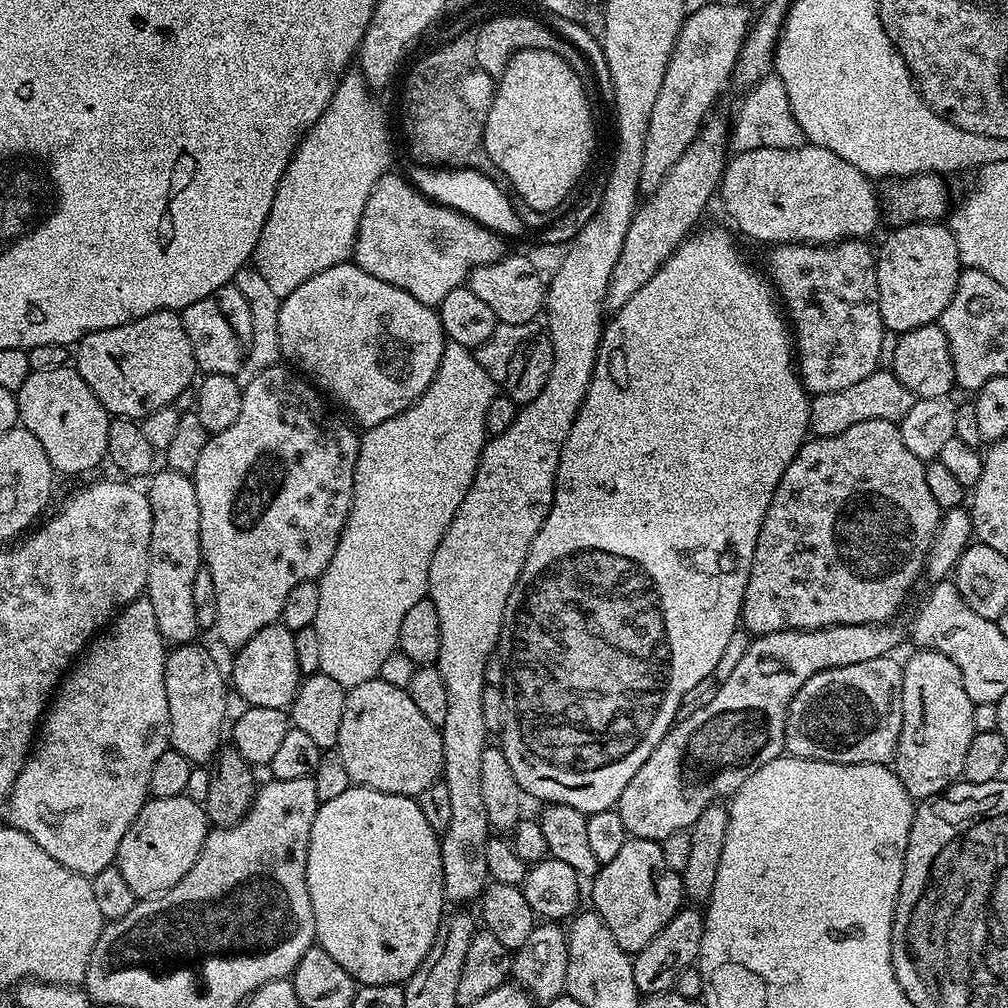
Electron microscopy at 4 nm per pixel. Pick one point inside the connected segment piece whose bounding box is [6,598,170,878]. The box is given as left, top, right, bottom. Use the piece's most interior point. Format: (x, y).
(86, 778)

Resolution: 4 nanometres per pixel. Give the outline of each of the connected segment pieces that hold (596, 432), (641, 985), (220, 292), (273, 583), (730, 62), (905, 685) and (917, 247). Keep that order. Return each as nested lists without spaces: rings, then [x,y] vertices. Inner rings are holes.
[[[703,228],[693,231],[688,239],[683,240],[674,250],[674,254],[670,254],[670,258],[658,270],[658,274],[654,274],[654,278],[650,278],[650,282],[646,282],[646,286],[642,286],[642,290],[638,290],[638,294],[634,294],[634,298],[630,298],[630,302],[626,302],[626,306],[618,309],[605,323],[604,337],[600,339],[600,349],[590,382],[590,390],[586,394],[586,398],[578,410],[578,418],[574,422],[574,426],[570,426],[570,434],[562,446],[562,454],[556,471],[556,493],[552,499],[550,514],[546,518],[546,522],[542,522],[542,530],[538,530],[538,534],[526,554],[526,562],[522,566],[518,582],[506,602],[504,625],[500,631],[498,645],[498,654],[506,666],[506,678],[502,685],[506,698],[506,726],[502,733],[502,739],[504,739],[502,747],[506,754],[506,762],[510,762],[510,770],[514,770],[514,778],[518,778],[520,791],[524,793],[525,797],[532,799],[533,796],[536,800],[544,800],[540,802],[545,805],[574,806],[574,810],[585,814],[611,809],[620,799],[622,790],[626,790],[626,782],[630,782],[630,778],[634,778],[634,774],[638,774],[638,770],[642,770],[642,762],[646,762],[646,758],[650,758],[650,754],[654,754],[658,742],[662,742],[662,738],[672,727],[678,716],[676,711],[679,710],[680,703],[687,698],[688,692],[694,691],[719,666],[720,659],[723,658],[724,651],[727,650],[728,643],[731,642],[732,635],[736,632],[736,624],[738,628],[741,623],[740,607],[744,605],[744,591],[746,582],[750,578],[754,546],[758,546],[758,530],[762,530],[766,510],[770,506],[772,495],[782,474],[786,474],[786,466],[790,466],[790,462],[794,462],[794,454],[798,454],[798,450],[810,436],[810,421],[812,419],[810,394],[805,390],[804,383],[801,382],[798,375],[794,359],[794,337],[785,313],[778,303],[776,289],[772,287],[767,275],[763,271],[756,272],[755,266],[748,264],[747,258],[736,249],[735,238],[737,239],[737,237],[731,231],[728,233],[724,228]]]
[[[681,907],[680,911],[674,914],[674,918],[670,918],[670,922],[666,926],[662,926],[662,930],[658,930],[658,934],[654,934],[654,938],[650,938],[650,942],[646,942],[646,946],[642,946],[642,950],[632,956],[632,969],[634,970],[636,989],[644,996],[673,991],[678,982],[678,974],[682,974],[682,970],[693,967],[699,961],[700,943],[704,933],[704,912],[696,908],[699,907]]]
[[[235,283],[222,286],[211,292],[206,298],[186,306],[180,312],[180,321],[186,330],[186,338],[190,338],[190,350],[194,350],[196,367],[201,373],[235,376],[238,370],[242,370],[250,346],[252,327],[250,326],[250,306],[246,302],[246,298],[242,298]]]
[[[277,366],[262,370],[262,374],[258,374],[250,383],[243,385],[243,389],[242,410],[238,414],[238,419],[234,421],[234,426],[226,426],[226,430],[209,435],[194,473],[200,511],[200,554],[203,567],[207,568],[210,578],[214,578],[214,598],[218,602],[214,635],[226,647],[232,648],[231,650],[246,646],[246,642],[250,642],[250,638],[254,638],[258,630],[277,623],[282,614],[282,602],[286,602],[290,590],[294,590],[294,586],[307,580],[319,581],[326,566],[330,566],[330,558],[334,558],[334,550],[340,541],[340,531],[348,521],[348,511],[352,508],[354,474],[360,457],[360,436],[357,429],[351,423],[343,424],[334,413],[328,412],[329,405],[322,399],[321,393],[291,367]]]
[[[717,2],[704,4],[687,13],[684,17],[684,25],[676,39],[674,50],[670,54],[670,62],[666,66],[666,74],[662,78],[662,90],[658,90],[658,99],[654,101],[654,110],[650,110],[650,126],[646,130],[646,142],[642,154],[642,174],[640,175],[640,191],[651,194],[659,184],[664,181],[666,174],[686,154],[690,142],[700,132],[700,127],[709,119],[712,103],[719,98],[727,86],[728,80],[733,79],[736,71],[736,63],[740,57],[740,51],[744,40],[748,37],[750,27],[750,15],[743,8],[743,3],[734,5],[720,5]]]
[[[927,650],[913,651],[909,660],[903,661],[902,678],[902,730],[898,734],[898,746],[894,757],[894,771],[913,801],[929,800],[946,791],[964,775],[966,750],[977,732],[974,726],[974,704],[962,682],[962,670],[950,662],[944,654]]]
[[[921,222],[904,224],[889,233],[884,240],[884,245],[878,248],[876,258],[878,310],[885,329],[889,333],[899,334],[914,330],[918,326],[937,323],[942,310],[950,306],[950,298],[954,298],[954,286],[958,286],[958,278],[962,271],[958,246],[954,242],[952,229],[944,222]]]

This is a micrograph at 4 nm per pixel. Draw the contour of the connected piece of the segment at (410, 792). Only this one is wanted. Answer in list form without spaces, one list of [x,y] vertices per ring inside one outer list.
[[[374,679],[370,682],[362,682],[362,686],[354,686],[346,691],[346,710],[342,710],[342,727],[338,729],[338,742],[335,751],[340,757],[342,766],[346,766],[346,774],[349,781],[353,785],[361,788],[373,788],[379,792],[386,794],[394,794],[395,796],[410,796],[419,798],[422,790],[426,790],[430,785],[437,783],[441,779],[444,771],[444,743],[440,737],[440,728],[435,724],[431,724],[425,716],[418,711],[418,706],[414,706],[414,698],[410,698],[410,694],[403,688],[398,686],[390,686],[390,682],[382,679]]]

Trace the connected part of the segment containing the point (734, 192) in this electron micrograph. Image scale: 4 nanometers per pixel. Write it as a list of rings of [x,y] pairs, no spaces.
[[[805,142],[799,148],[751,148],[745,152],[736,152],[727,161],[724,177],[720,179],[718,200],[724,203],[729,218],[736,223],[737,229],[735,228],[735,231],[737,233],[745,232],[752,240],[761,240],[764,246],[778,244],[839,244],[841,240],[864,240],[879,224],[882,224],[882,205],[878,199],[877,189],[874,184],[872,188],[872,184],[873,181],[864,176],[862,170],[858,170],[858,166],[850,166],[850,162],[845,162],[842,158],[838,158],[838,154],[834,154],[822,146],[814,146]]]

